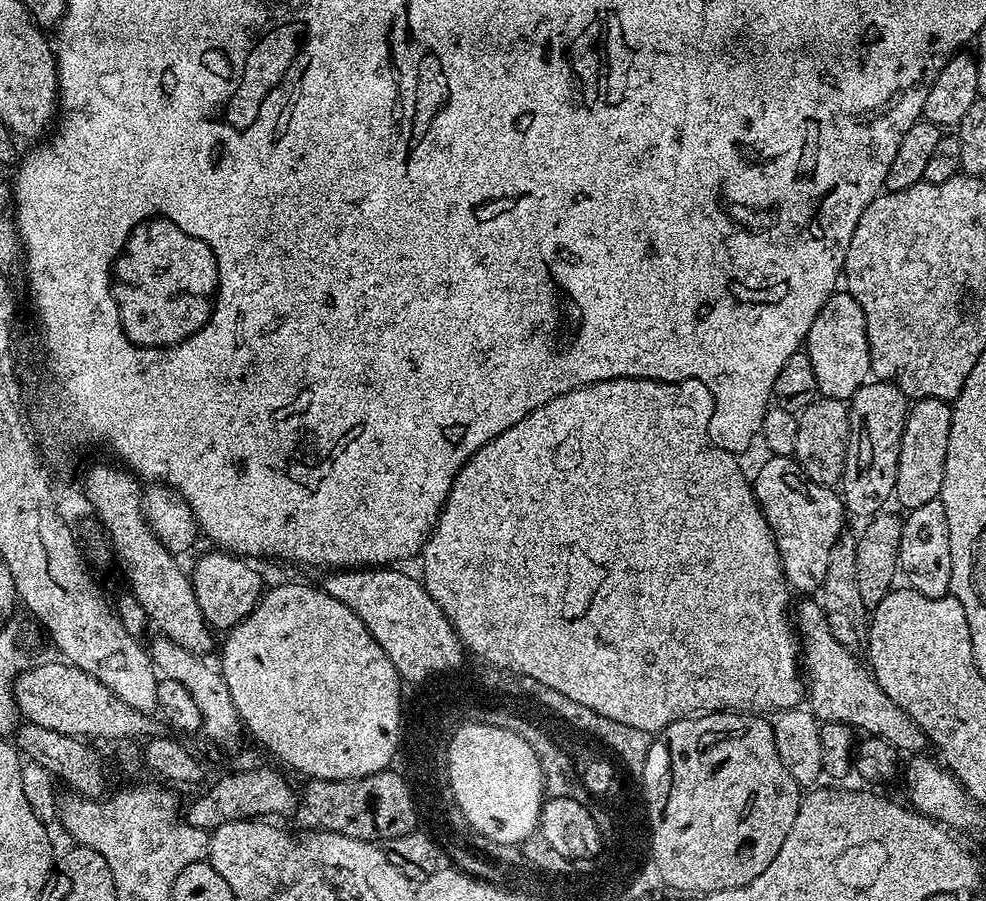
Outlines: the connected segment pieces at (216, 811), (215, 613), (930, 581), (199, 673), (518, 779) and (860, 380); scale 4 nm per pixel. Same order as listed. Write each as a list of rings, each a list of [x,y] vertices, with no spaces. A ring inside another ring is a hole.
[[[254,768],[222,777],[204,794],[194,799],[188,808],[185,807],[183,817],[187,824],[195,829],[211,832],[234,820],[284,816],[295,804],[297,807],[297,789],[296,792],[292,789],[291,782],[282,773],[270,768]]]
[[[223,550],[211,551],[198,557],[196,565],[190,568],[192,589],[198,602],[198,610],[202,610],[209,629],[227,630],[238,626],[238,622],[242,622],[252,613],[266,591],[266,583],[260,577],[259,570],[248,565],[251,563],[247,559]]]
[[[937,498],[926,506],[911,509],[902,520],[899,571],[907,587],[926,594],[926,598],[942,598],[950,592],[950,526],[946,526],[946,510]]]
[[[158,636],[155,641],[149,643],[148,649],[152,662],[157,671],[165,678],[181,682],[182,686],[189,691],[191,698],[197,703],[198,710],[201,711],[203,726],[201,733],[212,743],[222,748],[226,752],[236,752],[240,748],[244,727],[240,720],[237,708],[230,697],[229,687],[226,686],[225,678],[217,667],[212,667],[202,661],[199,655],[187,651],[184,647],[170,639]]]
[[[465,723],[455,729],[446,744],[447,773],[453,798],[476,836],[485,836],[496,844],[523,845],[539,829],[540,808],[546,801],[539,758],[530,743],[510,729]]]
[[[837,290],[818,310],[814,326],[810,326],[806,351],[810,366],[814,366],[816,391],[829,400],[851,401],[852,396],[869,379],[870,346],[866,334],[866,318],[862,306],[846,290]]]

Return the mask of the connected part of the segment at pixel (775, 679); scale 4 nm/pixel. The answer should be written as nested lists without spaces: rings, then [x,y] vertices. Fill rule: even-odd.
[[[618,378],[617,380],[603,380],[597,384],[587,384],[581,388],[571,388],[566,394],[558,398],[548,400],[542,406],[535,408],[522,422],[514,422],[510,430],[498,434],[486,446],[479,448],[462,466],[462,470],[454,478],[450,494],[444,503],[444,509],[440,512],[440,517],[436,519],[436,525],[432,528],[432,535],[424,543],[422,557],[424,556],[424,576],[422,583],[424,589],[438,602],[442,614],[454,626],[454,630],[460,635],[460,640],[464,643],[465,649],[472,652],[481,661],[486,659],[486,654],[494,654],[494,650],[486,650],[488,646],[500,646],[500,642],[524,642],[528,634],[528,642],[566,642],[566,650],[586,650],[586,662],[596,662],[596,670],[606,670],[606,678],[628,678],[628,684],[612,684],[606,686],[606,696],[608,700],[614,698],[624,698],[624,708],[638,708],[640,718],[648,718],[650,722],[650,698],[660,698],[662,706],[680,706],[680,712],[690,716],[703,714],[706,712],[742,712],[745,714],[775,714],[786,708],[797,707],[805,699],[806,684],[802,679],[802,657],[798,651],[798,636],[794,631],[793,621],[790,619],[790,604],[788,608],[788,595],[790,589],[788,580],[784,577],[784,567],[778,554],[778,546],[772,537],[770,526],[762,514],[760,504],[756,500],[756,494],[749,477],[744,476],[739,469],[739,462],[733,453],[714,447],[709,444],[705,433],[696,425],[696,420],[692,417],[692,412],[684,408],[680,401],[681,389],[674,384],[664,384],[660,380],[635,380],[634,378]],[[650,684],[648,692],[642,692],[640,686]]]

